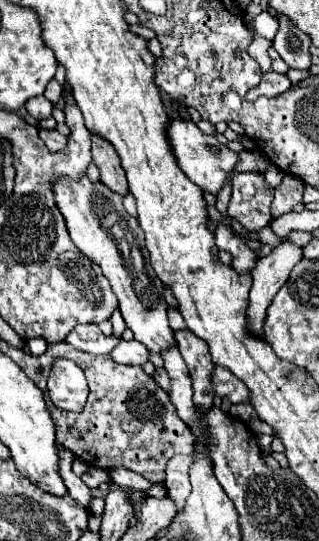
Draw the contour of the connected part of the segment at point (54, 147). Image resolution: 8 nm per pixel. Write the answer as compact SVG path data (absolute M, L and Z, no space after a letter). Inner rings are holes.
M40 130L40 138L42 138L42 142L46 144L46 148L52 150L52 152L62 150L62 148L66 146L66 140L68 140L66 136L58 134L56 130Z

